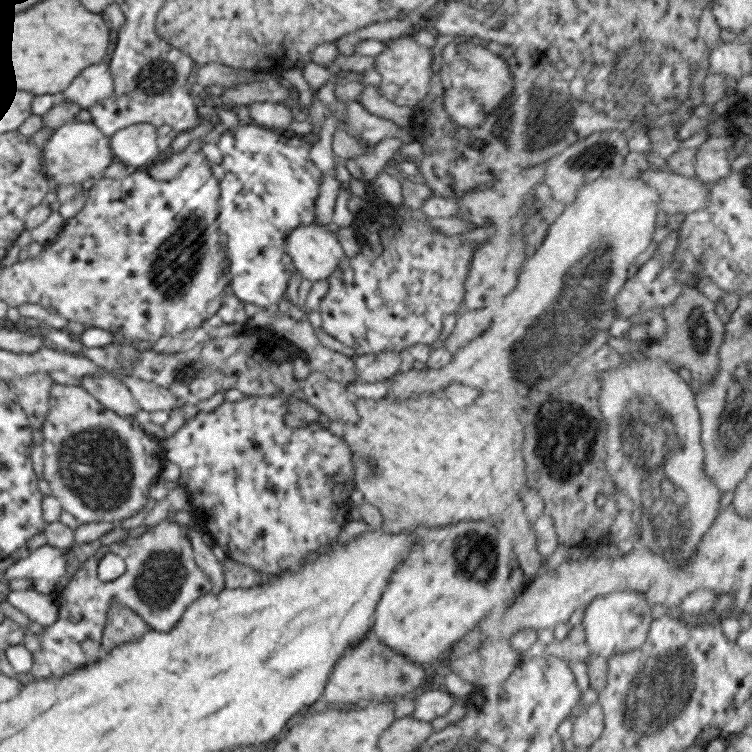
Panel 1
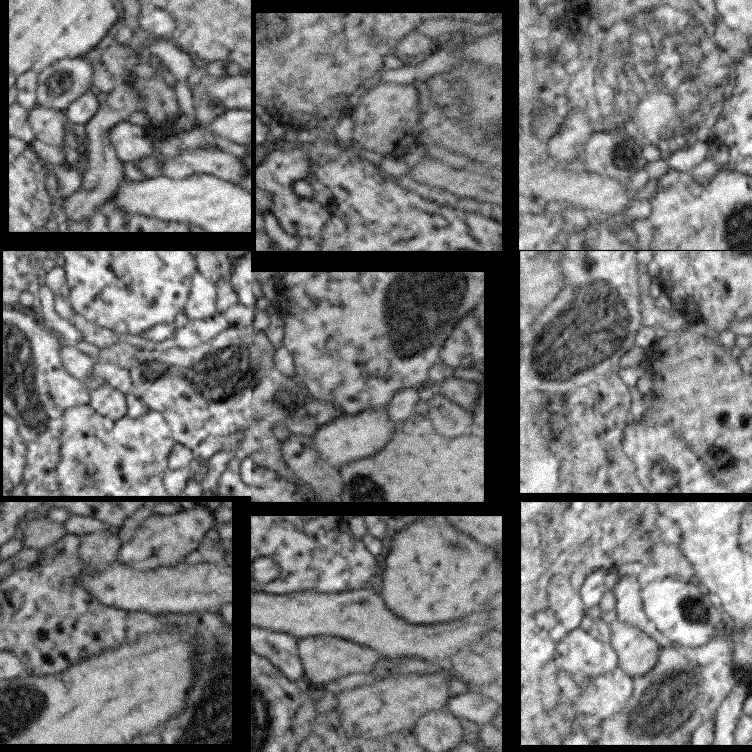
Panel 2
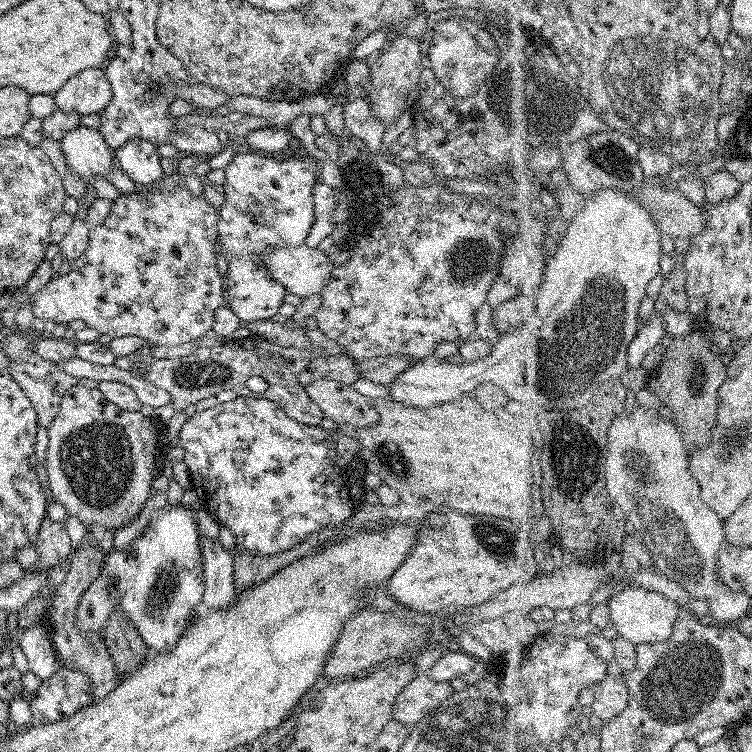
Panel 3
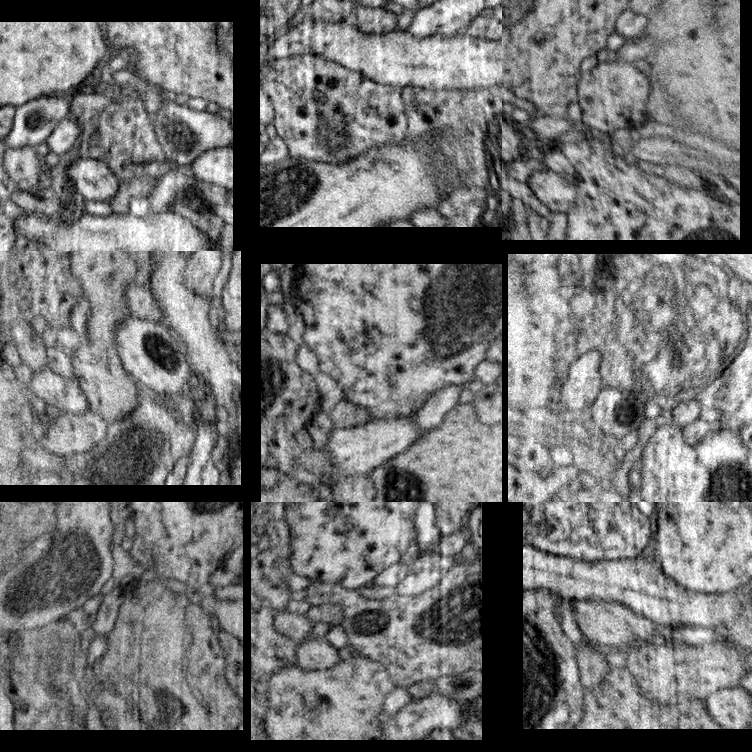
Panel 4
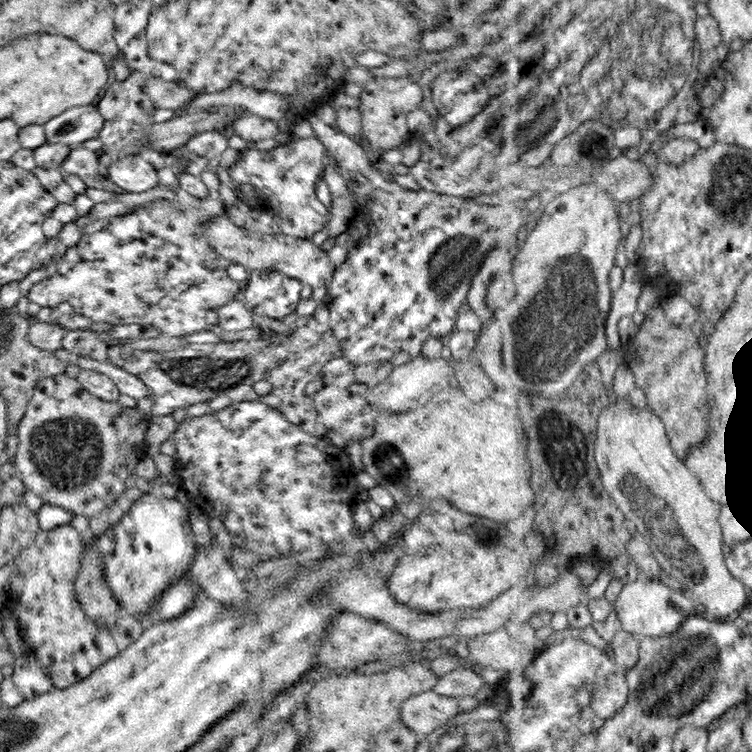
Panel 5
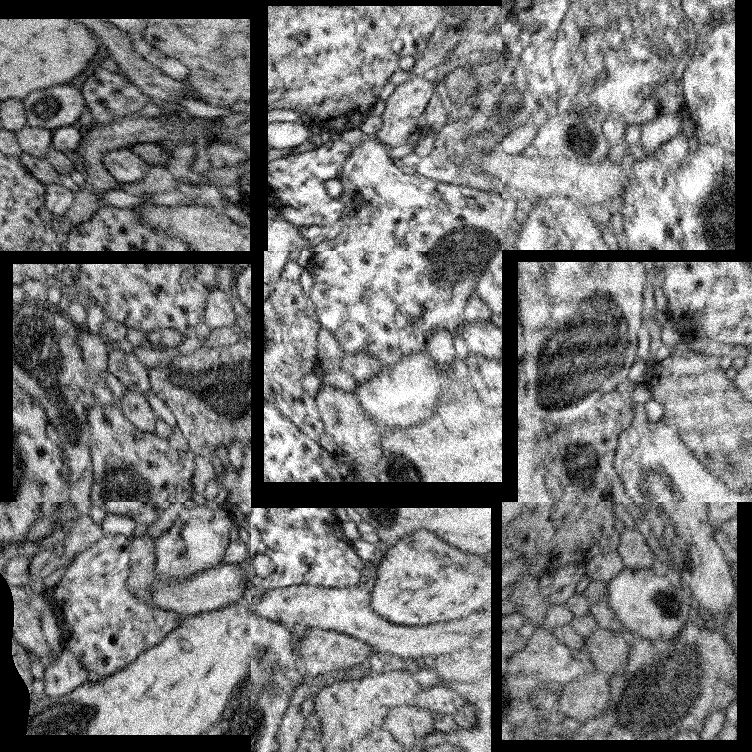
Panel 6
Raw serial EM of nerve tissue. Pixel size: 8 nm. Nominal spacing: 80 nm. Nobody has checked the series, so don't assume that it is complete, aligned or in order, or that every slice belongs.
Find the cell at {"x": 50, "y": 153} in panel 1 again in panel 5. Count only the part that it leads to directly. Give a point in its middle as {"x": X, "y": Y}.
{"x": 82, "y": 163}

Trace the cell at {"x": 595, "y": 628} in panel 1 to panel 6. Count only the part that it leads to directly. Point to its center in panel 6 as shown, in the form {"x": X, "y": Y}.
{"x": 651, "y": 608}

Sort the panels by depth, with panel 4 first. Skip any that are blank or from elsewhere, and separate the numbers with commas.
4, 2, 6, 5, 3, 1

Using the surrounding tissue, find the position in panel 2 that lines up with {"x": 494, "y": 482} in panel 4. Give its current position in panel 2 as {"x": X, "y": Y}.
{"x": 456, "y": 495}

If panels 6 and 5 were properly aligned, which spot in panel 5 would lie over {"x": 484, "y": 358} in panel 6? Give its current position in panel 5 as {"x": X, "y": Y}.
{"x": 469, "y": 362}

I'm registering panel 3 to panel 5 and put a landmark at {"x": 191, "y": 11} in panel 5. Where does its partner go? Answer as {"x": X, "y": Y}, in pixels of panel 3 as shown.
{"x": 201, "y": 7}

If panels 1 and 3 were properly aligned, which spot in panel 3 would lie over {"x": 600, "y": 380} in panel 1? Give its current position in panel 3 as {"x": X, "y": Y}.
{"x": 607, "y": 406}

